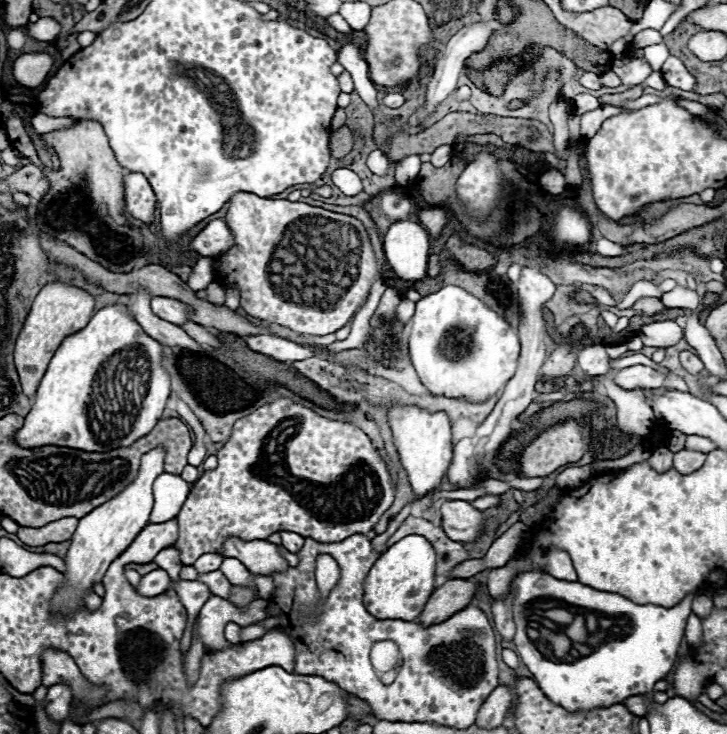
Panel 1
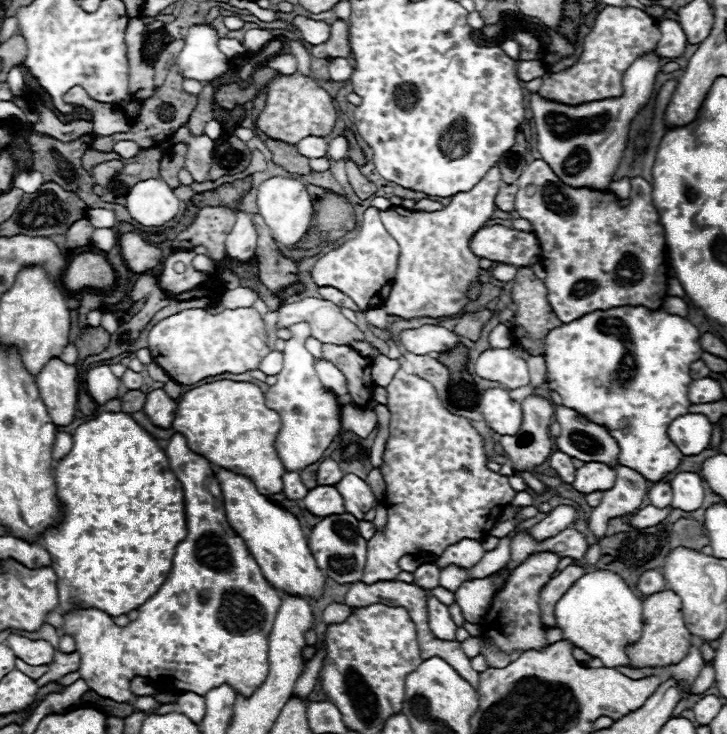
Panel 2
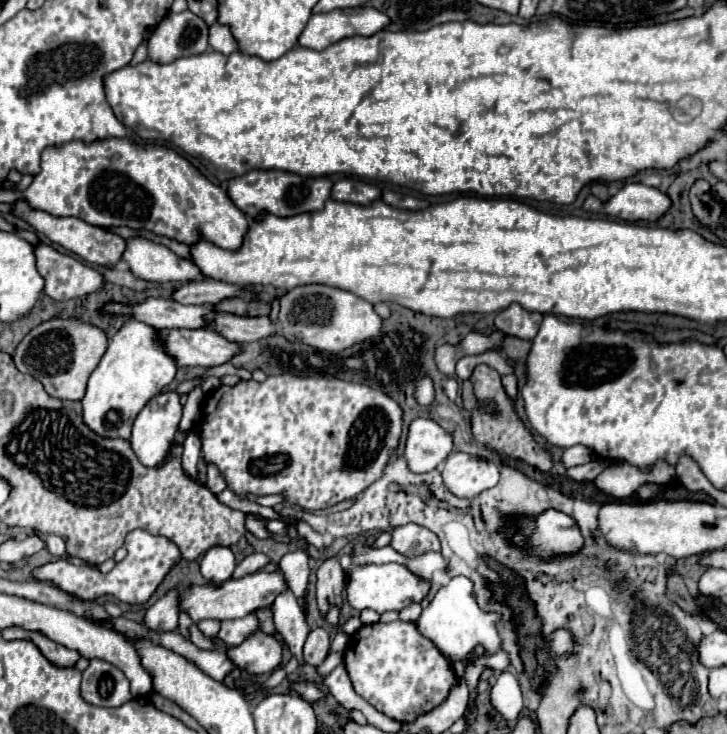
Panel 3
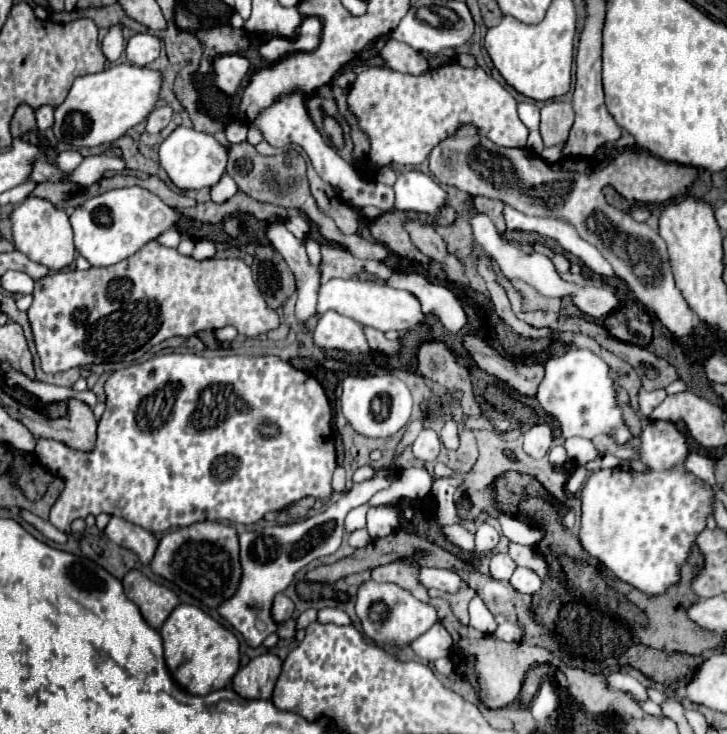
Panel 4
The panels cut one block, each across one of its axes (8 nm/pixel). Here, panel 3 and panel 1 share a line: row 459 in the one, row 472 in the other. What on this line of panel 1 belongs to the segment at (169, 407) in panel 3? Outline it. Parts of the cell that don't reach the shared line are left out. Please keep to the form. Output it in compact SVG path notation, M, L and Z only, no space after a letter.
M158 446L152 448L150 452L146 452L142 456L142 464L138 470L138 476L120 492L116 494L112 500L104 502L102 506L94 508L90 514L86 514L74 536L72 536L72 544L70 550L66 554L66 566L68 572L64 574L66 578L66 586L60 588L52 600L52 610L54 612L70 612L80 608L84 602L84 590L92 588L92 582L100 582L104 572L108 570L110 562L114 558L118 558L132 542L134 538L140 534L140 530L148 524L150 512L152 512L152 484L154 480L164 472L164 458L166 458L166 448Z

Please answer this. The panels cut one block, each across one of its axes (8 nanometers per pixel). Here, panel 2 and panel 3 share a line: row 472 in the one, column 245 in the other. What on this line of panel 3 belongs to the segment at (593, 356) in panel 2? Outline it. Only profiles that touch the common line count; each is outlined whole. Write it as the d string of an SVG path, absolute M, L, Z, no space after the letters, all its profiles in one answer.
M256 632L240 646L230 648L228 656L240 670L246 670L252 676L262 676L270 674L282 662L282 646L274 636Z

